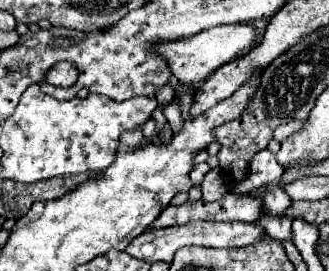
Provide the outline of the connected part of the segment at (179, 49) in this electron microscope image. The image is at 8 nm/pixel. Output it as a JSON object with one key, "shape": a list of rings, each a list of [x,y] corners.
{"shape":[[[239,22],[239,24],[223,24],[223,26],[215,26],[209,30],[203,30],[195,36],[177,40],[177,42],[167,42],[167,44],[159,44],[155,46],[155,50],[159,52],[161,58],[165,58],[169,62],[169,68],[173,72],[173,76],[181,82],[181,84],[197,84],[203,82],[217,66],[223,66],[227,62],[231,62],[233,58],[237,58],[245,48],[257,44],[261,38],[261,32],[247,22]]]}

